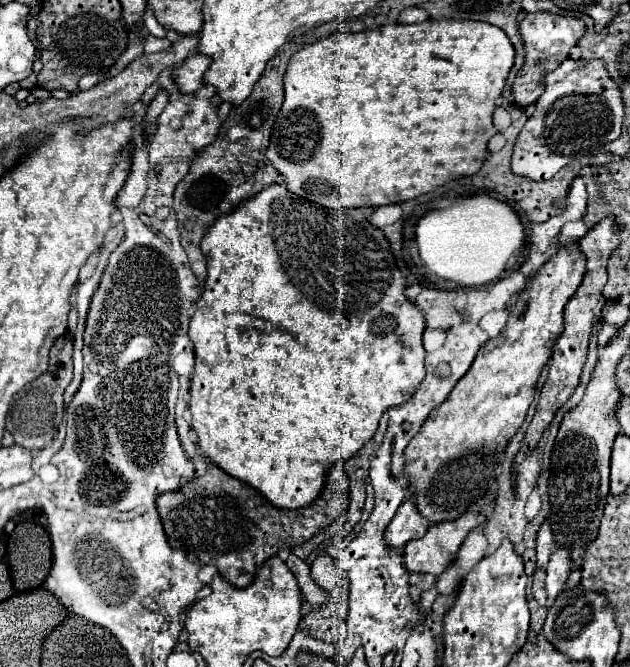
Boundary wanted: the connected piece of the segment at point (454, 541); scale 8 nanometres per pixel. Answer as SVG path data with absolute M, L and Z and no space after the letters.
M467 512L455 520L445 520L445 522L437 522L437 524L431 524L427 534L419 540L411 540L407 542L405 546L405 554L403 554L403 562L405 562L405 568L409 572L419 572L419 574L435 574L435 576L441 576L441 572L447 570L447 566L455 560L457 552L459 552L459 546L463 544L465 536L469 534L471 528L475 526L481 526L485 522L485 516L481 512Z

